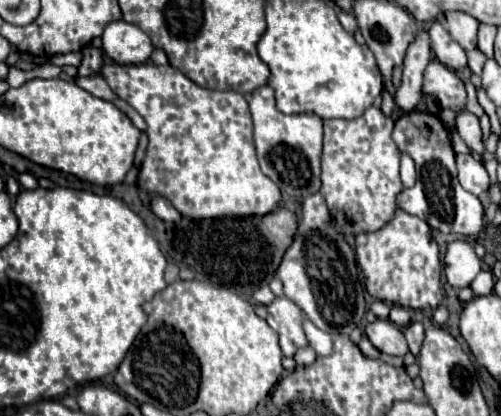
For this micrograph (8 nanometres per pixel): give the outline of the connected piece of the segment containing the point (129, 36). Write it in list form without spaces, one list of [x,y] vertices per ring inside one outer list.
[[[124,20],[110,22],[102,32],[102,50],[118,64],[142,64],[152,54],[152,42],[146,32]]]

